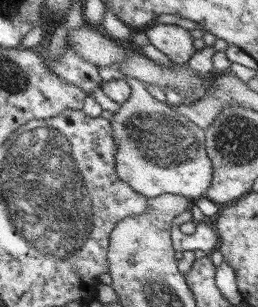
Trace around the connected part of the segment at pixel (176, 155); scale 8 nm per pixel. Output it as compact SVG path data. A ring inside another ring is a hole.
M135 78L126 79L130 84L131 95L125 104L119 104L119 110L111 119L115 143L118 145L118 151L115 152L115 171L118 176L146 198L173 194L194 201L205 197L212 182L214 169L204 146L204 129L176 113L170 104L155 100L155 97L148 93L147 84Z

